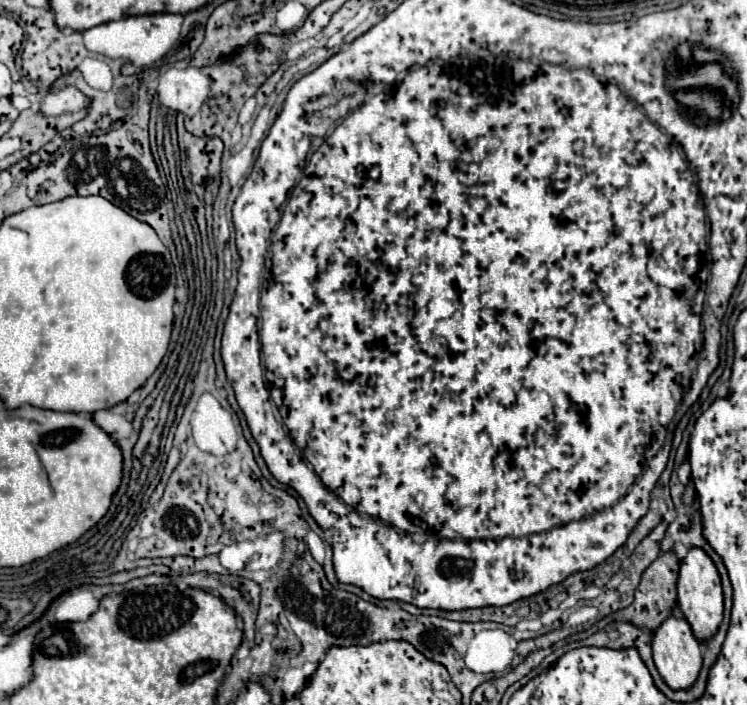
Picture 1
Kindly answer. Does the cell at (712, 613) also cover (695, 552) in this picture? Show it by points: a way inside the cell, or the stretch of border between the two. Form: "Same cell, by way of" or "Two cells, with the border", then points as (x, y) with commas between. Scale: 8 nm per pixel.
Same cell, by way of (712, 612), (703, 605)

